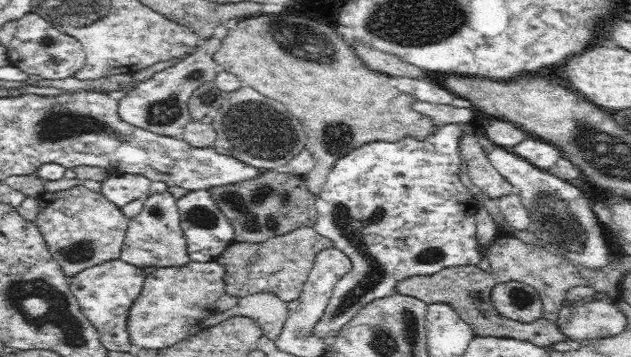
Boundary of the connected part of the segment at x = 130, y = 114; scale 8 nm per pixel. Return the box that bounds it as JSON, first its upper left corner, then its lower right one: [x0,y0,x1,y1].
[117,37,221,138]

